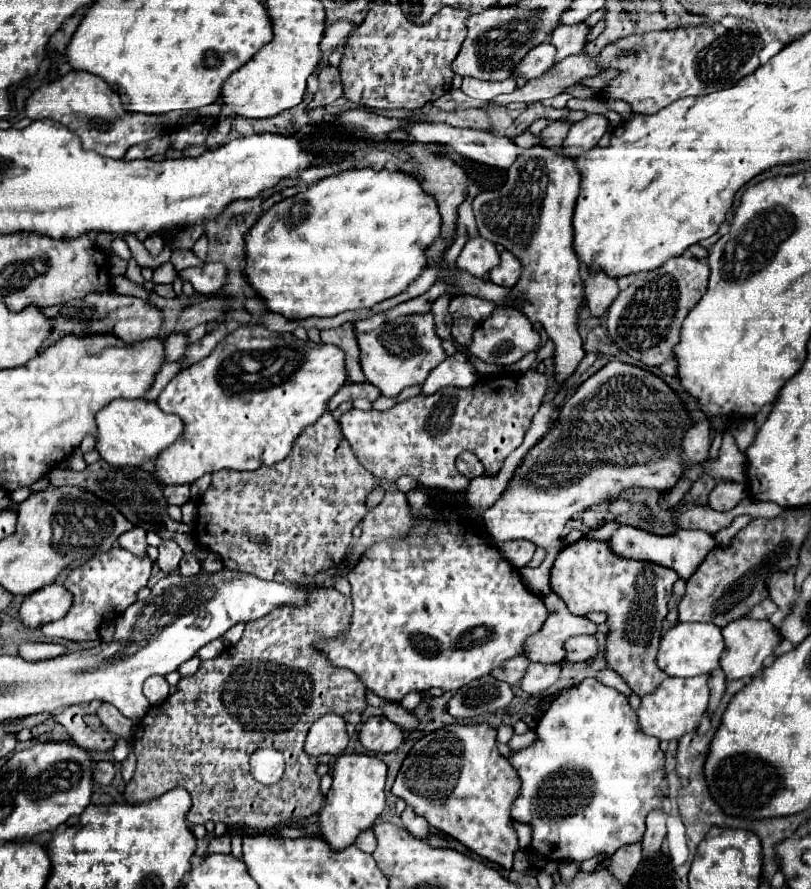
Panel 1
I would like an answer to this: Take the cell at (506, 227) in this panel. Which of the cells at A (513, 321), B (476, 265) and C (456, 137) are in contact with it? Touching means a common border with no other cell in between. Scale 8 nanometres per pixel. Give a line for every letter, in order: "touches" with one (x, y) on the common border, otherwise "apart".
A: touches (526, 315)
B: touches (487, 239)
C: touches (514, 160)

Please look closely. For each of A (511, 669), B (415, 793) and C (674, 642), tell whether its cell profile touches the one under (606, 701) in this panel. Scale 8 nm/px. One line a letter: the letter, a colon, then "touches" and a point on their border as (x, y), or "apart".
A: apart
B: touches (520, 786)
C: apart

